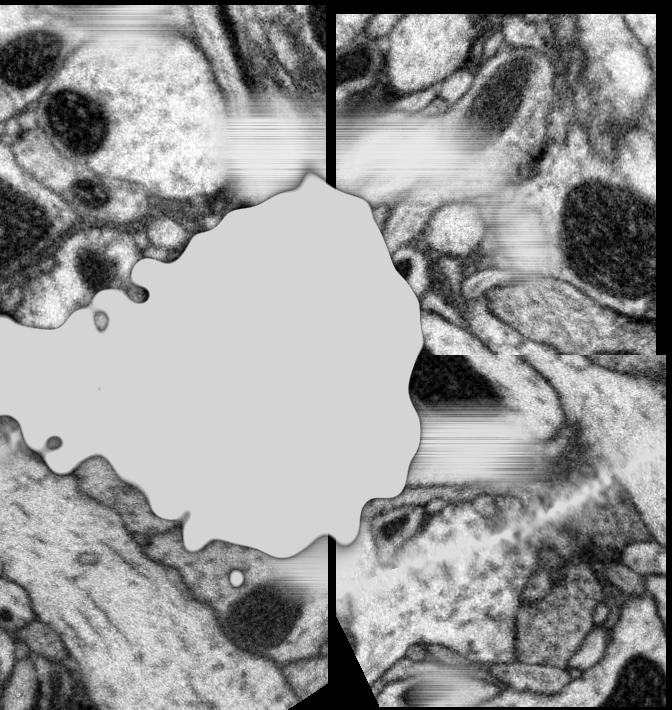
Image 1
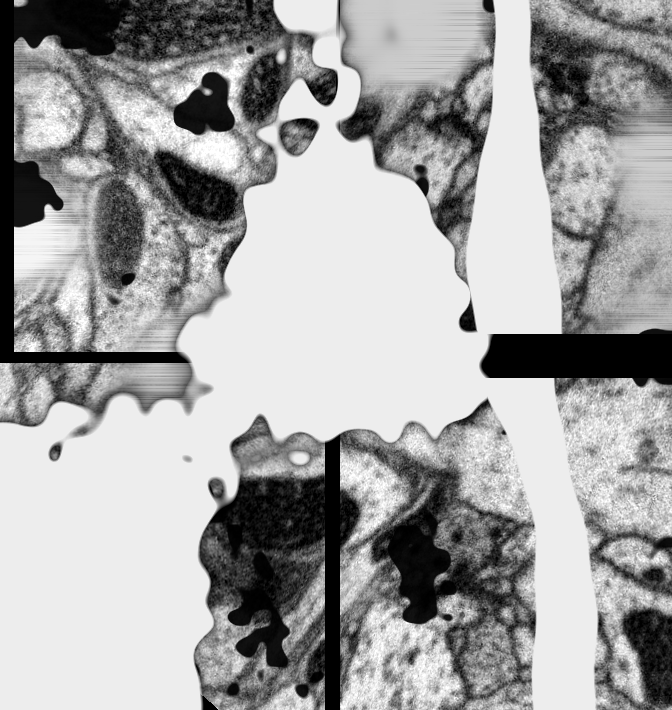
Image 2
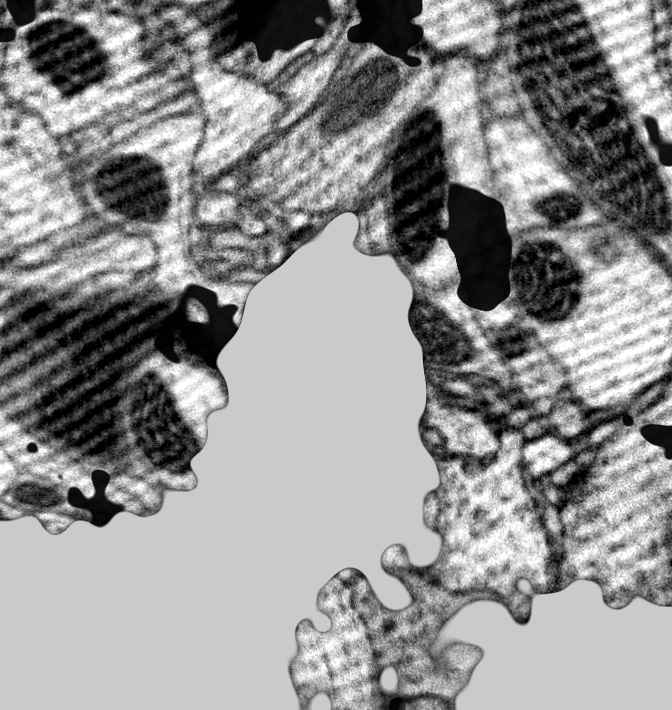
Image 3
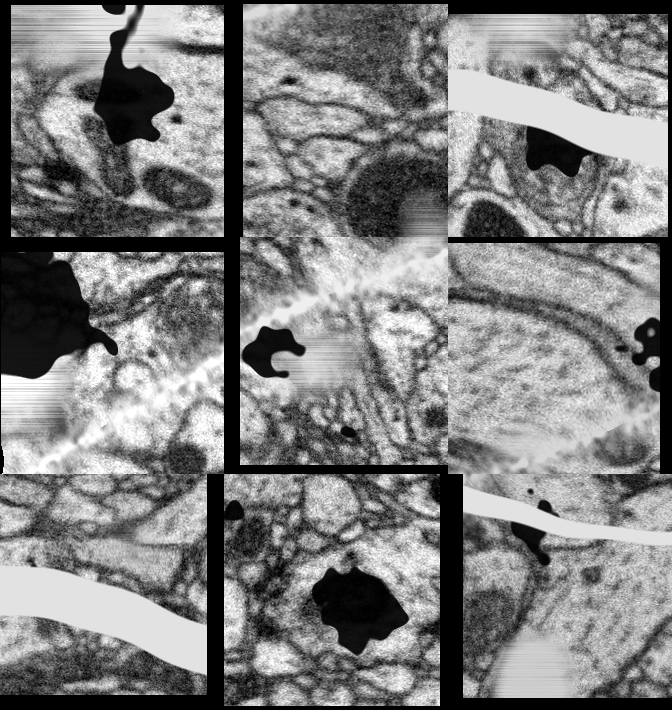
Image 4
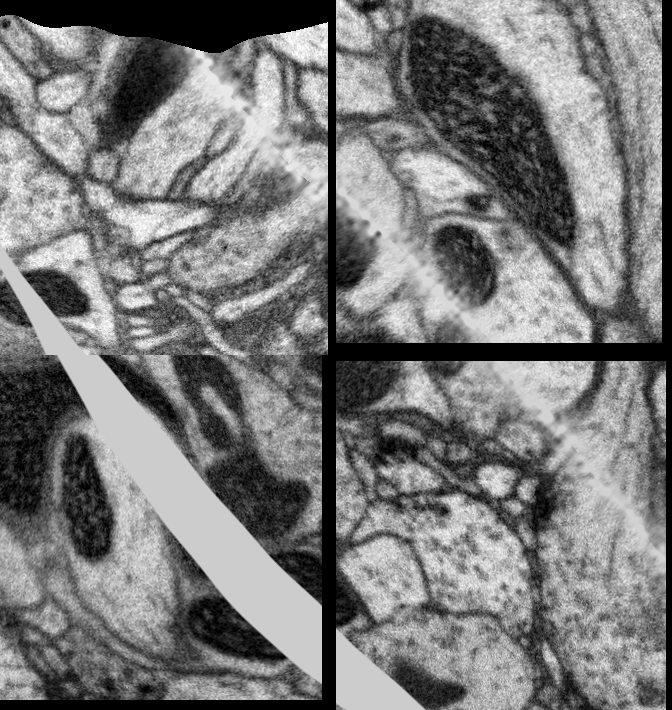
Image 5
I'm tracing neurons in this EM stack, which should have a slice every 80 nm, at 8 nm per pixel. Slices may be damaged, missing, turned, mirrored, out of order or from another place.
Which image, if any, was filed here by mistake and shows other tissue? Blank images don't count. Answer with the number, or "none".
4

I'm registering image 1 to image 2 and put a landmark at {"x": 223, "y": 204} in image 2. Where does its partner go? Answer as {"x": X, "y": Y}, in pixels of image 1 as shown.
{"x": 610, "y": 136}

